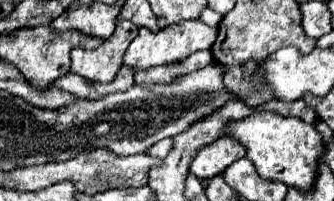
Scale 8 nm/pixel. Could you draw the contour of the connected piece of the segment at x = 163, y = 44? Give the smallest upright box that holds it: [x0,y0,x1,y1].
[125,20,217,70]

